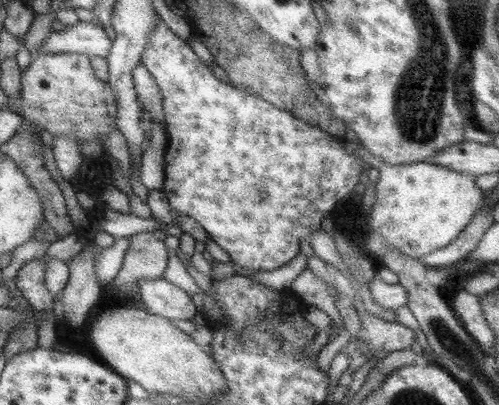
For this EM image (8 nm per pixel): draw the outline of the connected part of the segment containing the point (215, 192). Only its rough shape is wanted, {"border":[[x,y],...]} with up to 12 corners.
{"border":[[161,20],[173,219],[233,264],[300,252],[362,164]]}

